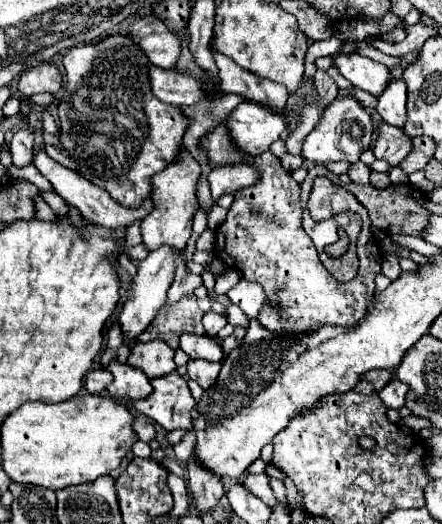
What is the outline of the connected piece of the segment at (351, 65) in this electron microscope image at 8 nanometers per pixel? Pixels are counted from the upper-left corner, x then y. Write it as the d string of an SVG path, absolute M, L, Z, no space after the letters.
M335 54L335 64L343 78L347 78L353 86L377 98L383 94L383 90L391 82L391 72L387 66L373 62L371 58L365 58L361 54L351 54L351 56Z

